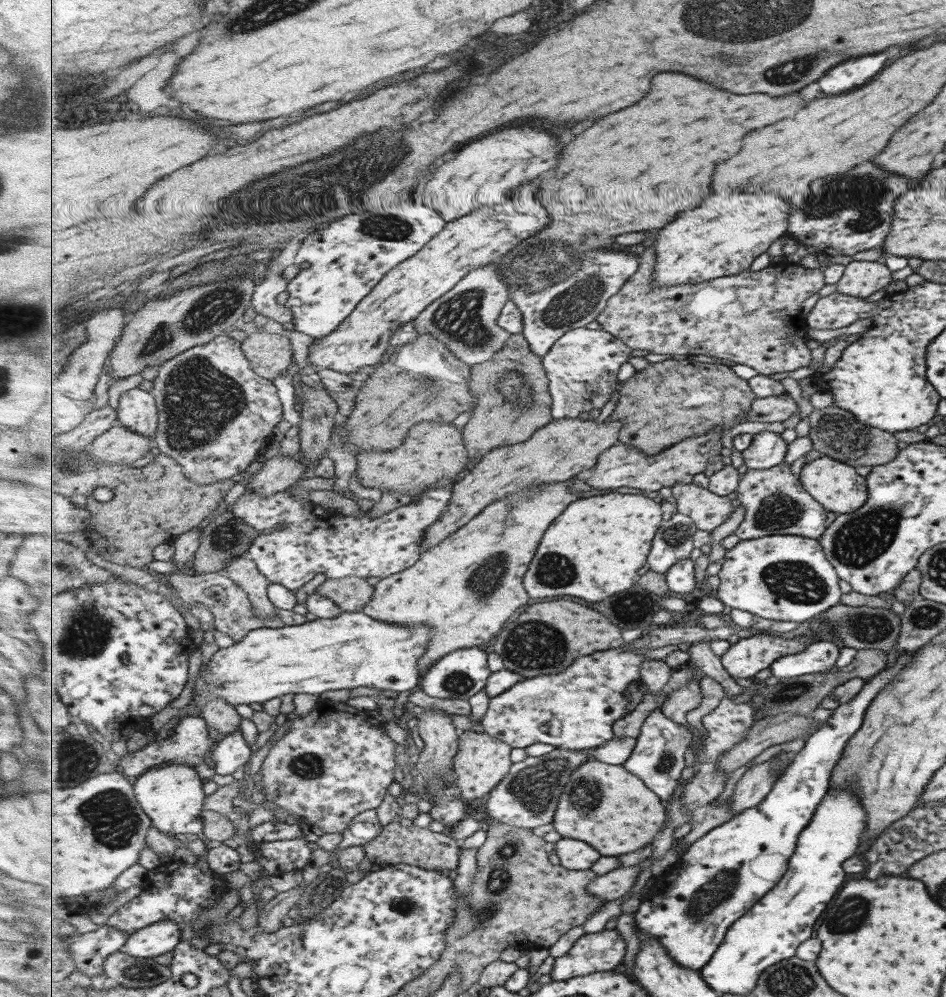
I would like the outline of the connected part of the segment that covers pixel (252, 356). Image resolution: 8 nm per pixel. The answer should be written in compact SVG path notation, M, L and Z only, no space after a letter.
M254 332L244 340L243 350L256 373L273 380L294 364L295 350L291 343L291 338L278 333Z

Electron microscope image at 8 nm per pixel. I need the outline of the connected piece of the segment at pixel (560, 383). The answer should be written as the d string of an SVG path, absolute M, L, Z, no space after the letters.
M581 327L562 337L553 353L543 359L550 378L552 413L554 420L579 418L583 412L603 408L615 392L623 390L619 382L619 370L629 362L633 349L624 340L605 330L589 330Z

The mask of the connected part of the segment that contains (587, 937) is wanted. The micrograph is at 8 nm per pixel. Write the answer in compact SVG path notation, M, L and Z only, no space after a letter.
M615 928L584 934L567 954L557 957L550 972L552 980L621 969L627 956L627 940Z

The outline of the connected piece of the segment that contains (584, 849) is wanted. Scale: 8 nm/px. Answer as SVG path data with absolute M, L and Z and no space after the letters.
M564 838L555 844L555 852L560 859L560 866L568 870L590 870L601 858L601 853L587 842Z

